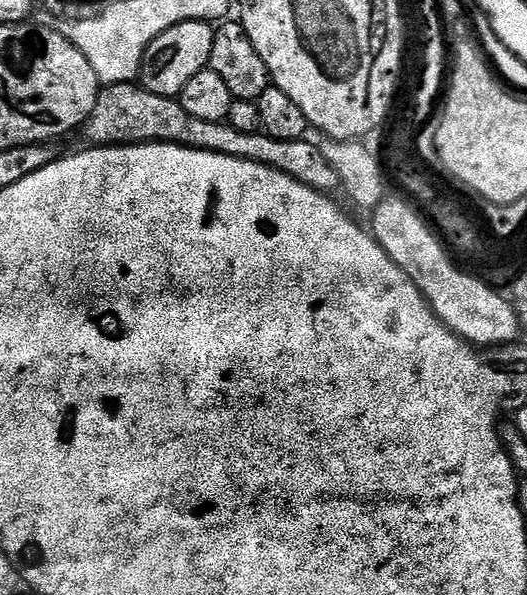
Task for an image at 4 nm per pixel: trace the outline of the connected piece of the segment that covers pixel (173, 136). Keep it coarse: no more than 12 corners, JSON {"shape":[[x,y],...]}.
{"shape":[[140,84],[106,85],[90,147],[166,142],[258,162],[313,190],[341,181],[309,140],[191,116]]}

